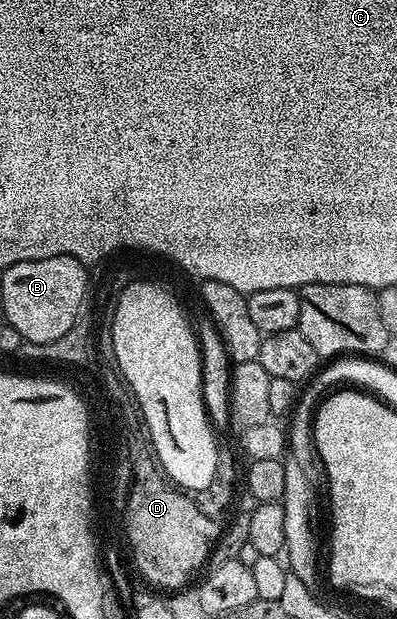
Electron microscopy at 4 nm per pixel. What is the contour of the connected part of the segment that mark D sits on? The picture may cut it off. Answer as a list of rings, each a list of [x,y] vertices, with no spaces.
[[[141,454],[141,474],[137,474],[137,494],[133,494],[133,546],[137,546],[137,561],[141,562],[136,573],[145,577],[153,586],[162,586],[168,592],[188,587],[193,573],[210,561],[213,547],[221,536],[218,519],[203,516],[196,501],[182,492],[165,477],[160,462],[149,466],[149,458]]]

